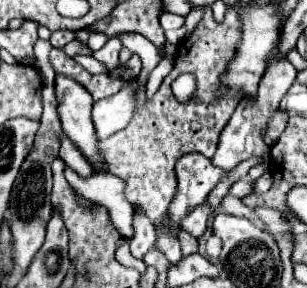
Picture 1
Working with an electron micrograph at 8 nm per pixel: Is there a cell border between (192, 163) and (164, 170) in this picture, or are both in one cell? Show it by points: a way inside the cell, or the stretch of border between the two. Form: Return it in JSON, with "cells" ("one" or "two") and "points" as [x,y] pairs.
{"cells":"two","points":[[158,225],[169,213],[169,204],[176,194],[177,177],[175,166],[178,159],[193,152],[198,152],[203,156],[211,158]]}

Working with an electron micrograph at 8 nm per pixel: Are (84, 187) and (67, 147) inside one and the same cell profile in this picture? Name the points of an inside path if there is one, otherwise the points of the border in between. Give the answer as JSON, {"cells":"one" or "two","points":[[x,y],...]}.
{"cells":"two","points":[[65,165],[76,171],[82,179],[89,179],[96,173]]}

